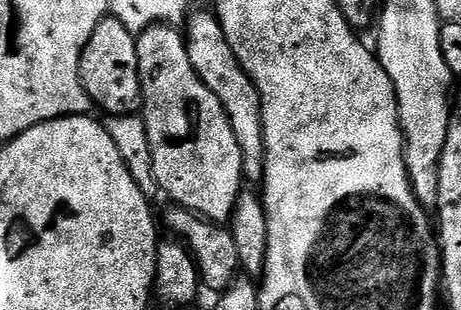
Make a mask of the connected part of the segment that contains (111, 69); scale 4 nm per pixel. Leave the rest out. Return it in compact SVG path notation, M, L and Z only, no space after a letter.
M105 18L97 25L97 29L93 29L93 37L89 37L83 50L79 76L92 104L107 111L108 116L133 115L142 108L143 82L139 76L137 39L119 19Z

